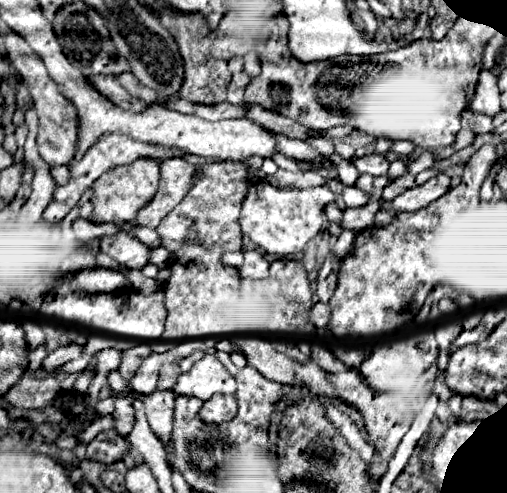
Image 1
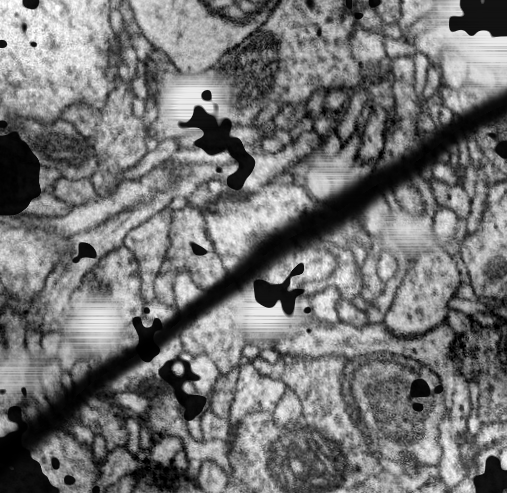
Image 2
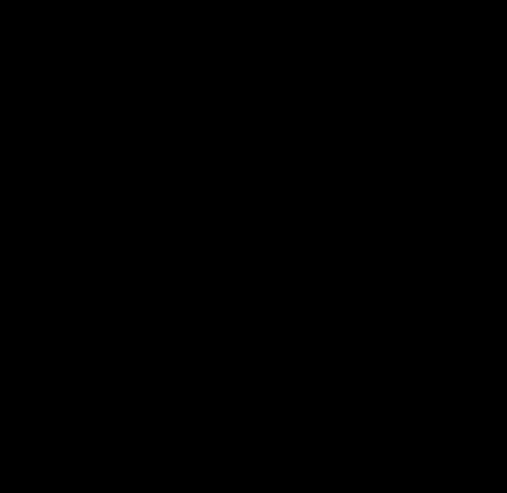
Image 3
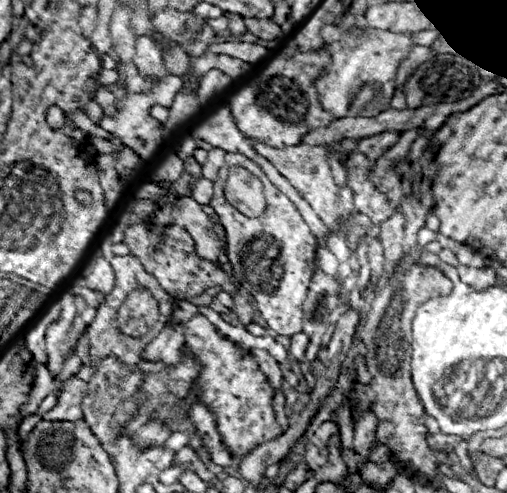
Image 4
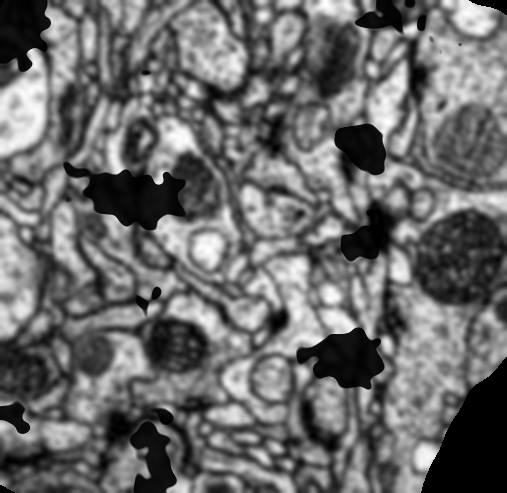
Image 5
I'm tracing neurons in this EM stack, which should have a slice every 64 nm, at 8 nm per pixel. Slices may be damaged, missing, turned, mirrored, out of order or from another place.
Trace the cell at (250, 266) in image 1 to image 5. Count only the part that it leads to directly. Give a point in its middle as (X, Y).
(269, 215)

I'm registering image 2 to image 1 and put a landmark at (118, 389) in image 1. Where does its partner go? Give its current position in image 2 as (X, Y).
(192, 452)

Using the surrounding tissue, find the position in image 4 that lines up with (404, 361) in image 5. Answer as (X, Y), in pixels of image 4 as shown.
(75, 102)

